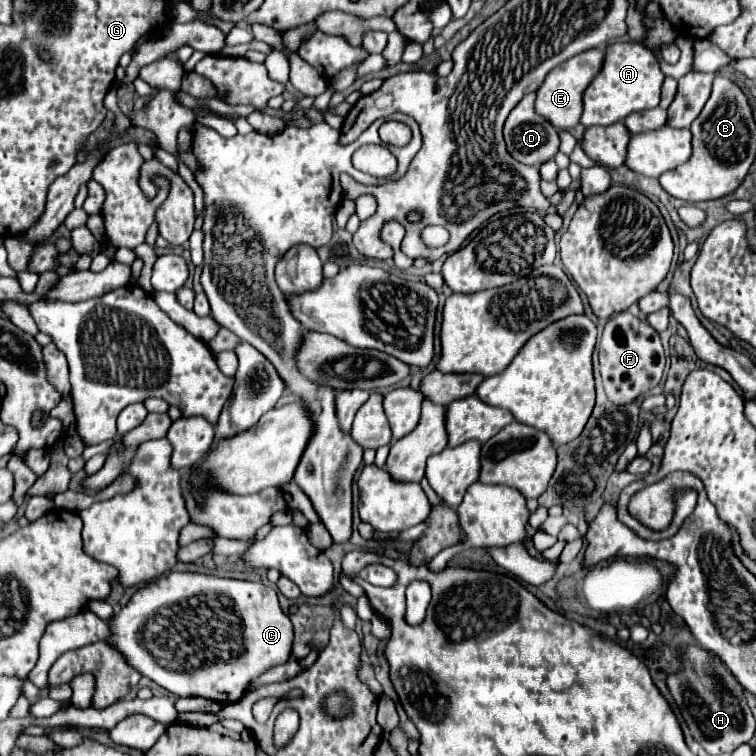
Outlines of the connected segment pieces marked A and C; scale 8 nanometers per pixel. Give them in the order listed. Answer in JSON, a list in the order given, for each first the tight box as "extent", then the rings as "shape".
[{"extent":[580,42,664,128],"shape":[[[638,42],[608,46],[600,74],[592,80],[592,84],[584,92],[584,112],[580,124],[586,128],[608,126],[622,122],[632,112],[656,108],[660,102],[662,82],[664,82],[664,74],[654,54],[648,48],[644,48]]]},{"extent":[106,572,292,704],"shape":[[[170,572],[140,588],[130,602],[108,620],[108,628],[110,636],[106,642],[142,676],[176,696],[202,696],[222,704],[238,702],[258,674],[288,662],[292,652],[292,622],[282,612],[272,586],[198,572]]]}]

